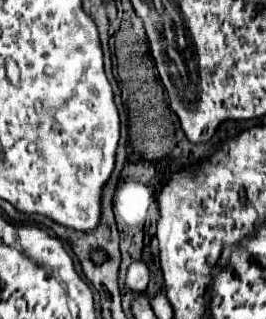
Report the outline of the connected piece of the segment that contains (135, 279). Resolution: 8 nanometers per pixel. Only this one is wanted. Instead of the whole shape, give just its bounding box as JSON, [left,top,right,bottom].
[125,260,151,292]

